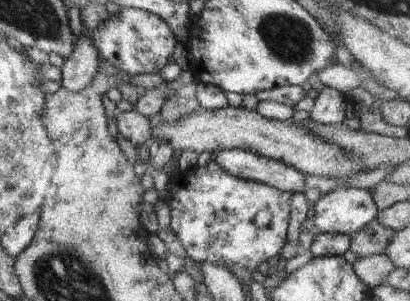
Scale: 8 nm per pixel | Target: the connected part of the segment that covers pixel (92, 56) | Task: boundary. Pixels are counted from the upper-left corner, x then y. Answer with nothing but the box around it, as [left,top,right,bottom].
[60,32,100,92]

